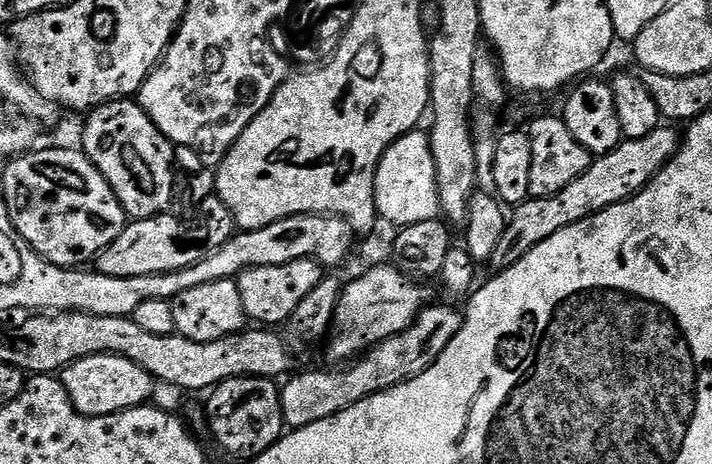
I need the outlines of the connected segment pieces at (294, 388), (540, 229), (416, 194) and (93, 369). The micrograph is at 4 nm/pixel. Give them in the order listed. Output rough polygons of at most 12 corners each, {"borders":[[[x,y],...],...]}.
{"borders":[[[429,303],[347,366],[280,390],[285,425],[322,422],[422,374],[463,315]],[[672,126],[623,139],[556,196],[515,205],[491,267],[637,196],[672,161]],[[407,132],[376,171],[379,219],[397,229],[441,215],[434,154]],[[87,356],[58,378],[84,416],[149,403],[154,381],[125,356]]]}

